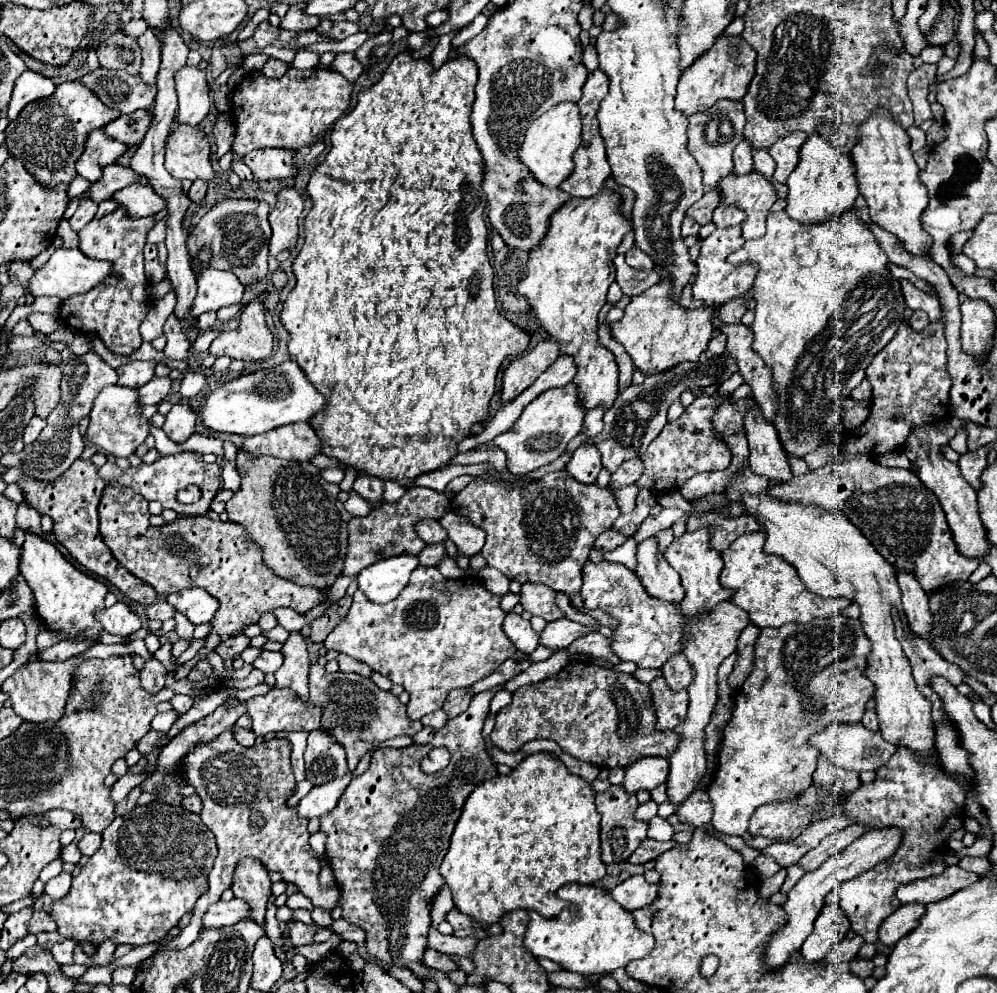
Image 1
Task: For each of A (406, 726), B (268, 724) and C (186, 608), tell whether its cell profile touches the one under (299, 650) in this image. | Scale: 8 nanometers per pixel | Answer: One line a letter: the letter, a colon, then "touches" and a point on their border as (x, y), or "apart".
A: touches (308, 681)
B: touches (293, 691)
C: apart

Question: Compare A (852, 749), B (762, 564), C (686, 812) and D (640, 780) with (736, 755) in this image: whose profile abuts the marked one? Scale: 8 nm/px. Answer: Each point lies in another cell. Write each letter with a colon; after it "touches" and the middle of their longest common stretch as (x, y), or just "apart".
A: touches (824, 728)
B: touches (800, 623)
C: touches (712, 806)
D: apart

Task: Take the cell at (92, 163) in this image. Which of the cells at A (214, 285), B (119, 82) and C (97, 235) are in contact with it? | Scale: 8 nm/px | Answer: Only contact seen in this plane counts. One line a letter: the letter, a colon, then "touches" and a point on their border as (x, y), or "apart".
A: apart
B: apart
C: apart

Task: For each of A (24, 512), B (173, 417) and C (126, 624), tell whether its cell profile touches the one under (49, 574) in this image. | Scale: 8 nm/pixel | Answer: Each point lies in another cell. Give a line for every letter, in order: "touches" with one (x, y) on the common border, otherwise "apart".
A: touches (33, 533)
B: apart
C: touches (97, 620)

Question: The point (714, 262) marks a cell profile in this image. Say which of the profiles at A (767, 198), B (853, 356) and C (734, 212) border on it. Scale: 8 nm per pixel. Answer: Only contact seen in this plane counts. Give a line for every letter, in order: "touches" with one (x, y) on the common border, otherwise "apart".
A: touches (741, 234)
B: touches (743, 263)
C: touches (728, 227)

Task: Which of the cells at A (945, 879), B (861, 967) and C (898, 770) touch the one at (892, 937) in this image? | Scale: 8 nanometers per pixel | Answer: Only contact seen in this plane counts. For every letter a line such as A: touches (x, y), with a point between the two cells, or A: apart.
A: touches (914, 902)
B: apart
C: touches (886, 919)

